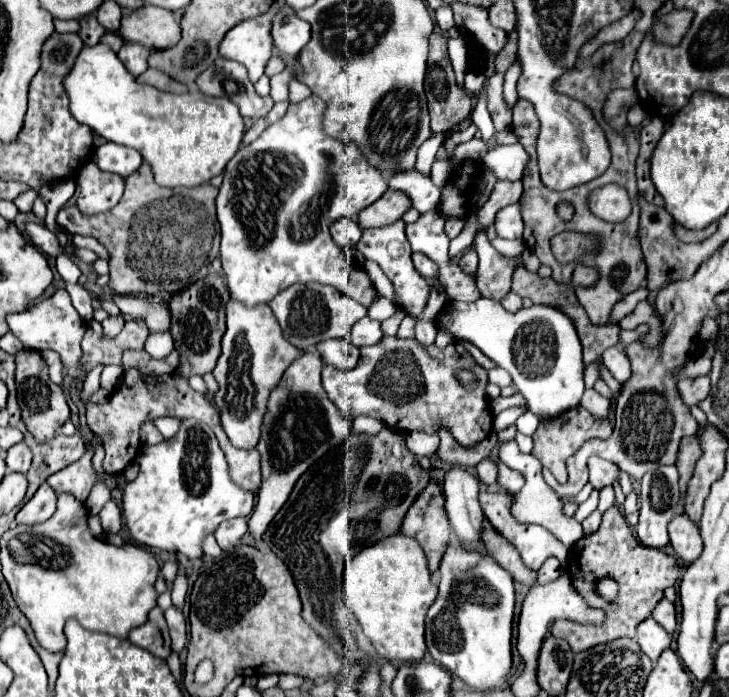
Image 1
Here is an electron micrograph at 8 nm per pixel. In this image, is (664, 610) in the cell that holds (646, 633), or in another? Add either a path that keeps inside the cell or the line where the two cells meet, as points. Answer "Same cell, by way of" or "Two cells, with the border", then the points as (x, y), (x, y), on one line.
Two cells, with the border (652, 617), (659, 624), (661, 624), (661, 626), (663, 626), (663, 628), (665, 628), (665, 630), (668, 633), (671, 633), (672, 635)

